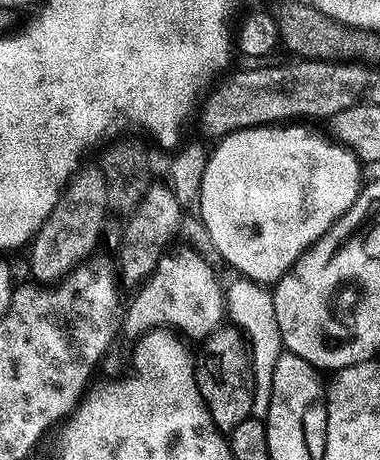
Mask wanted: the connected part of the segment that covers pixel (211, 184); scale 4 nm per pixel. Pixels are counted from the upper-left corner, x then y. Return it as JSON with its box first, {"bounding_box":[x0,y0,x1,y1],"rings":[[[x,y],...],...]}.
{"bounding_box":[196,121,364,285],"rings":[[[290,121],[285,125],[246,127],[221,136],[215,142],[218,144],[215,145],[214,152],[212,150],[209,152],[206,168],[204,169],[204,177],[200,181],[196,211],[206,227],[205,238],[218,250],[219,257],[232,270],[236,271],[234,273],[237,273],[241,278],[250,279],[258,284],[274,285],[285,279],[286,275],[298,264],[299,259],[330,232],[338,219],[349,214],[351,209],[353,209],[354,203],[357,202],[363,192],[364,167],[358,156],[341,142],[335,141],[333,138],[330,140],[328,136],[321,135],[320,132],[313,131],[310,127],[301,127],[301,125],[303,125],[301,122]]]}

